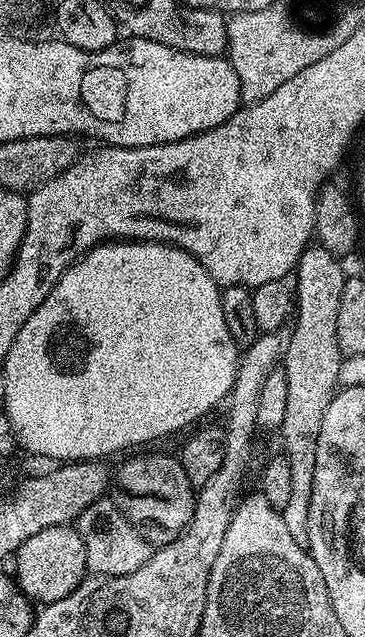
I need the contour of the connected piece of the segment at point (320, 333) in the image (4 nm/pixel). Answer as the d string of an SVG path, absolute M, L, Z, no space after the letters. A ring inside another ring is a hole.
M314 243L302 252L302 257L299 259L296 266L296 278L298 282L293 282L292 292L296 298L296 312L292 317L292 324L294 330L292 331L292 339L288 343L288 351L286 357L283 359L281 368L286 370L286 378L288 379L288 404L284 410L284 423L280 430L280 436L282 436L282 445L280 445L281 452L286 454L288 464L290 464L290 470L292 470L292 488L290 492L290 498L288 504L285 505L282 510L282 518L284 523L288 526L288 532L292 535L292 539L296 539L296 543L305 545L308 539L308 503L312 503L312 478L316 476L316 443L320 440L320 427L324 423L324 411L328 411L328 403L332 403L334 394L338 392L340 386L338 383L338 376L340 375L340 363L342 362L342 352L340 351L340 343L336 343L336 314L340 312L340 295L344 292L344 283L346 282L348 273L347 270L342 270L342 265L337 256L322 248L321 245Z

